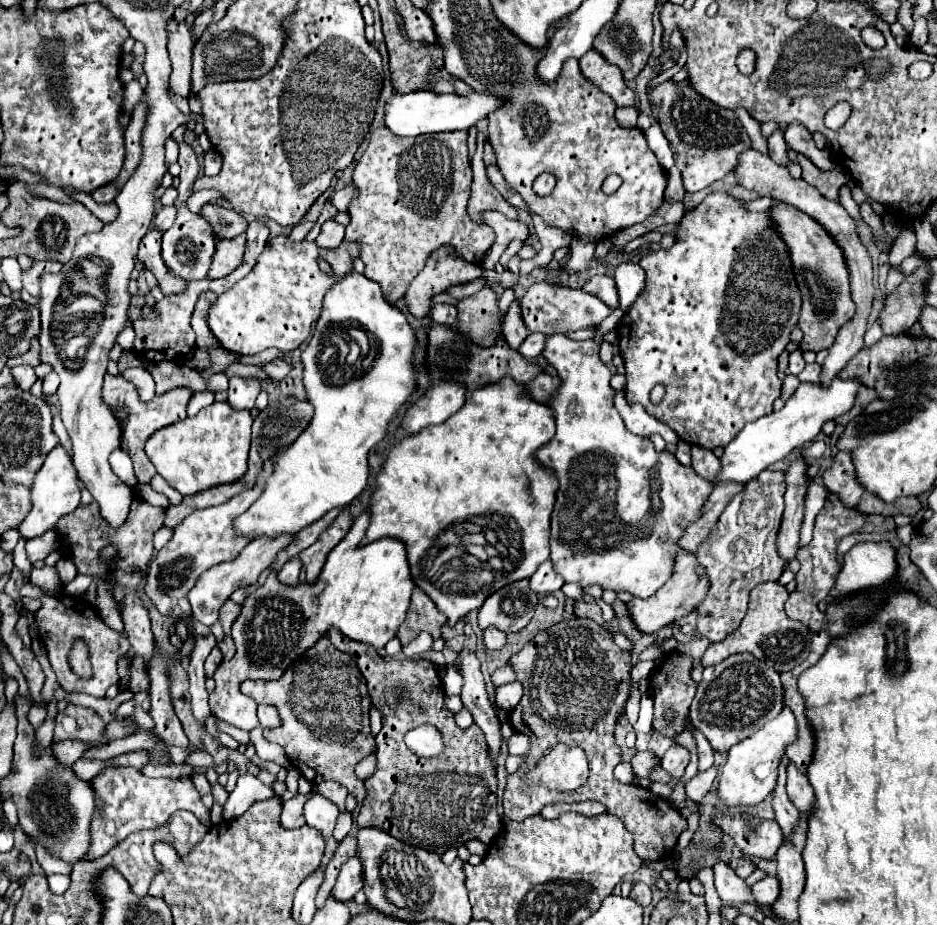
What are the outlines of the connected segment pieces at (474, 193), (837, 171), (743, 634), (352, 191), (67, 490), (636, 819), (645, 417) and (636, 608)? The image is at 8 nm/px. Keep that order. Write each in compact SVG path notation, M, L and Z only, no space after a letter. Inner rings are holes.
M477 140L476 152L471 158L473 186L471 186L471 198L469 198L467 212L471 220L475 220L477 224L483 224L481 212L491 212L491 210L497 210L505 214L509 220L515 220L517 210L509 202L505 202L505 198L493 188L493 184L485 176L485 162L483 161L485 141Z
M789 150L789 158L801 164L803 178L805 178L807 184L817 188L825 198L839 202L839 188L849 182L849 178L851 178L849 172L845 172L841 166L837 166L837 168L833 168L829 172L819 172L815 168L815 164L807 156L801 156L801 154L793 152L793 150Z
M767 582L767 584L757 586L751 592L747 616L743 618L737 632L733 632L721 642L711 644L703 656L703 666L719 664L721 660L737 652L753 652L759 660L767 662L777 672L787 672L789 668L795 668L797 664L801 664L809 656L811 632L801 622L795 622L785 614L787 598L789 598L789 592L779 582Z
M349 184L349 186L345 186L343 190L334 193L330 202L338 211L347 211L347 208L349 208L349 200L353 200L353 196L357 196L357 188L355 188L353 184Z
M57 444L45 458L41 470L37 472L35 476L35 482L33 482L33 488L31 488L31 496L33 496L33 510L27 514L27 518L23 520L23 524L19 526L19 532L23 538L35 538L35 536L41 536L43 532L47 530L53 530L55 522L73 512L77 506L79 506L79 498L81 498L81 492L79 492L79 476L77 476L77 470L73 466L73 460L69 456L69 452L65 450L63 444Z
M577 618L555 624L539 632L521 652L511 656L511 666L517 672L517 680L523 684L523 698L517 710L511 710L509 722L515 732L531 738L531 750L525 754L527 764L509 776L503 806L507 820L525 820L539 814L545 804L551 802L585 802L597 800L605 804L607 814L615 814L625 824L627 832L635 838L635 852L643 860L661 860L669 856L677 844L679 834L687 828L685 818L663 798L651 790L621 784L613 776L613 768L621 762L621 750L613 740L613 730L619 714L633 690L631 678L631 654L621 650L613 634L589 618ZM567 744L585 750L589 760L589 784L573 792L559 792L537 784L525 784L525 772L535 768L551 746Z
M623 392L615 394L615 408L619 410L621 418L625 420L625 426L633 434L645 436L645 438L649 438L651 434L659 434L667 444L677 444L679 442L679 436L667 424L661 424L659 420L651 418L641 404L629 404L625 400Z
M683 548L677 552L677 562L675 562L675 570L673 576L667 580L665 586L661 586L651 598L641 600L641 598L633 598L627 606L629 606L629 614L633 618L633 622L637 624L637 628L641 632L657 632L663 626L691 614L699 600L705 598L705 592L709 592L709 580L705 580L705 568L701 568L701 564L697 564L697 556L691 552L683 552Z

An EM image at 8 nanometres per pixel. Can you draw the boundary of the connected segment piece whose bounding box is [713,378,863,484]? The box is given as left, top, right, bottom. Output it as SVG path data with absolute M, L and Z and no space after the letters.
M833 378L829 386L821 386L819 382L799 384L795 394L785 402L785 406L779 412L771 412L763 416L761 420L747 424L735 436L735 440L729 446L725 446L725 452L721 456L723 468L713 484L723 482L723 480L749 482L757 478L759 472L763 472L767 466L783 460L789 452L803 448L807 442L813 442L827 420L835 420L853 408L859 388L863 388L859 378L853 378L853 380Z

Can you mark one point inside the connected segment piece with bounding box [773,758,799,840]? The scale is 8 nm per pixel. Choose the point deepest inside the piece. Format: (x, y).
(787, 815)

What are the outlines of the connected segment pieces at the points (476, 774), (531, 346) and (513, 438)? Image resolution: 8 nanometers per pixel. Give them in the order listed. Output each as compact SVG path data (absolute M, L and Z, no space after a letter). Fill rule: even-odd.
M335 628L327 632L329 640L333 646L341 652L347 652L355 658L361 674L367 680L369 696L373 700L373 706L381 712L383 716L383 728L375 736L377 742L377 770L373 776L365 780L367 788L367 798L363 802L363 814L359 814L359 826L357 828L381 828L395 840L401 840L405 844L417 846L431 850L435 854L443 854L449 848L459 848L461 844L477 838L483 840L487 846L493 842L493 838L501 832L501 818L495 812L495 766L489 760L489 754L485 752L485 736L481 728L475 724L469 726L467 730L461 730L455 722L453 712L445 708L445 690L441 676L435 668L433 662L421 658L421 660L385 660L377 654L377 650L369 648L369 644L361 644L355 640L347 640L347 636L341 636ZM385 686L403 686L407 690L405 700L399 704L397 710L391 710L383 698L383 688ZM431 722L443 732L443 742L445 750L435 756L435 758L417 758L415 754L409 752L409 748L403 742L403 736L407 730Z
M533 332L525 338L525 344L521 344L519 352L525 356L525 358L535 358L539 356L543 350L545 350L545 340L547 340L547 334L541 334L541 332Z
M505 376L493 384L487 384L485 388L473 390L465 406L455 412L455 416L451 416L447 422L439 426L427 426L419 434L403 438L391 450L381 474L377 476L377 490L373 492L373 500L369 506L373 516L363 542L369 544L385 536L403 540L407 544L407 558L415 584L425 590L425 594L437 604L437 608L441 608L441 612L445 612L449 624L455 624L471 610L479 610L489 594L515 580L533 576L539 564L549 560L549 518L557 494L557 476L553 476L549 468L541 468L535 458L535 452L545 446L549 438L553 438L553 432L553 410L547 404L537 404L537 400L529 400L525 384L517 384L513 378ZM481 514L499 514L511 520L513 542L507 546L511 546L513 552L507 550L501 552L503 556L497 556L497 570L493 574L493 582L487 584L487 590L479 588L477 594L455 594L453 590L449 590L449 580L439 580L449 560L437 558L437 538L455 522L463 522L471 516Z

